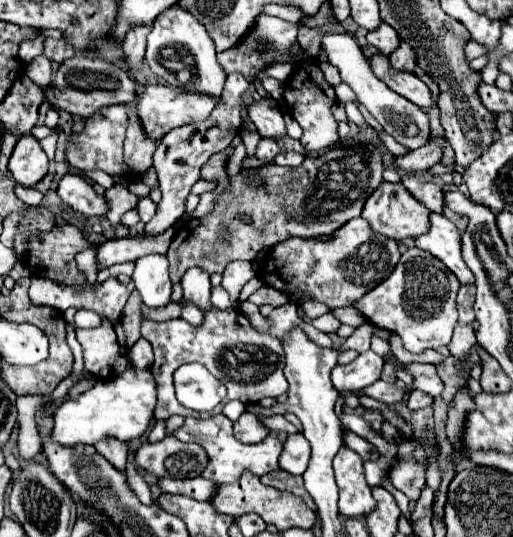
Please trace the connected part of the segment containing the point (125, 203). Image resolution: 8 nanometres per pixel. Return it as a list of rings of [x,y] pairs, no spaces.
[[[111,186],[109,190],[105,190],[105,198],[107,198],[107,214],[105,216],[109,218],[109,222],[113,226],[117,226],[121,216],[127,210],[135,208],[135,204],[137,204],[137,196],[131,194],[125,186]]]

